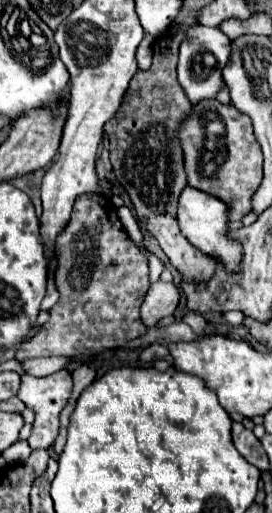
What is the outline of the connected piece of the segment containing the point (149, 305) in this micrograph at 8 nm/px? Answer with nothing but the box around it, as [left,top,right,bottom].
[141,280,179,328]

